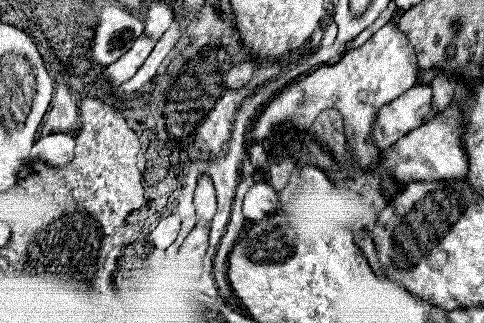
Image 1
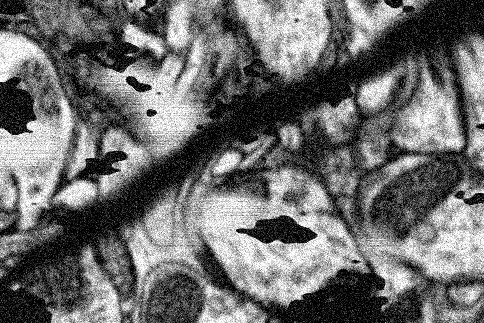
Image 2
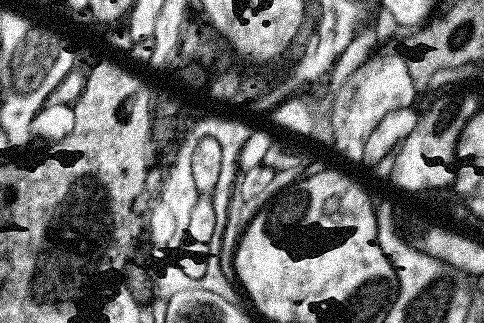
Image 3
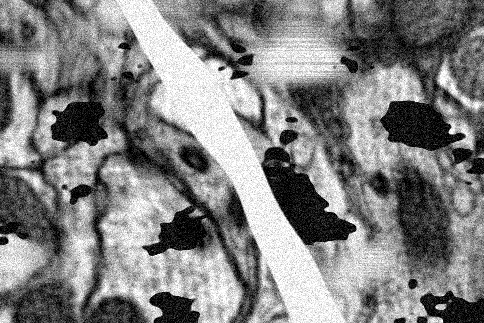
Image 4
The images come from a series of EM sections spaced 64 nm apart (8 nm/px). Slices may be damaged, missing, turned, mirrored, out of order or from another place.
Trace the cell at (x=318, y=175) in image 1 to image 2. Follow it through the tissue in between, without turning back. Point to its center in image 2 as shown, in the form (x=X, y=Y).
(x=290, y=138)

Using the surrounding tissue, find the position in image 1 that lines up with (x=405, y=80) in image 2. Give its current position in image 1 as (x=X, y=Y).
(x=424, y=111)

